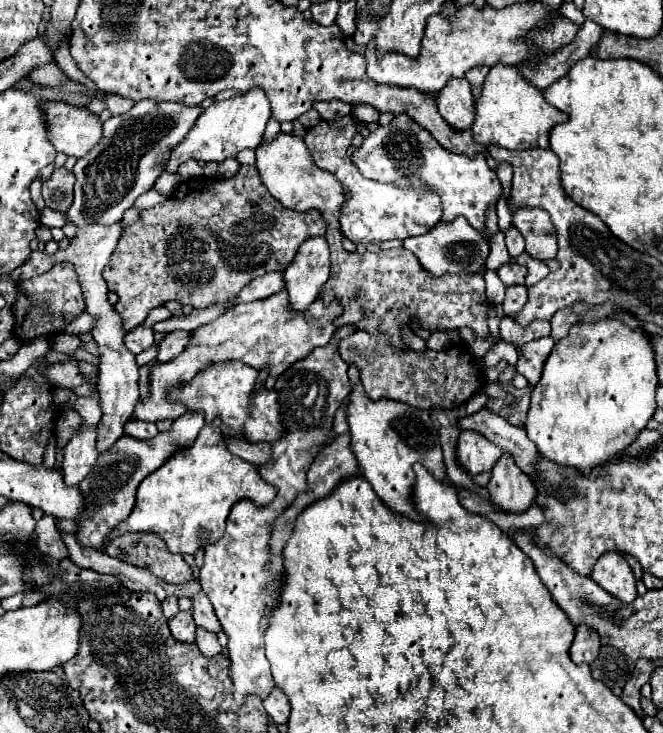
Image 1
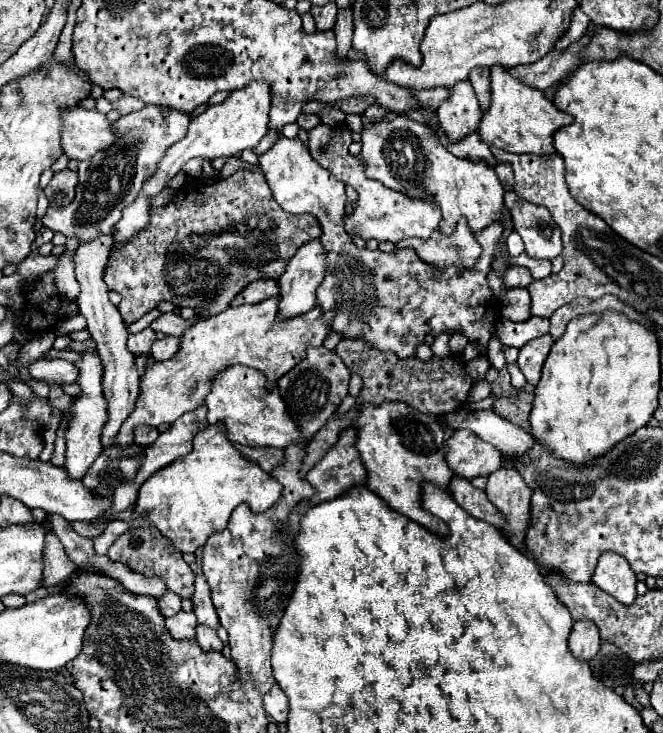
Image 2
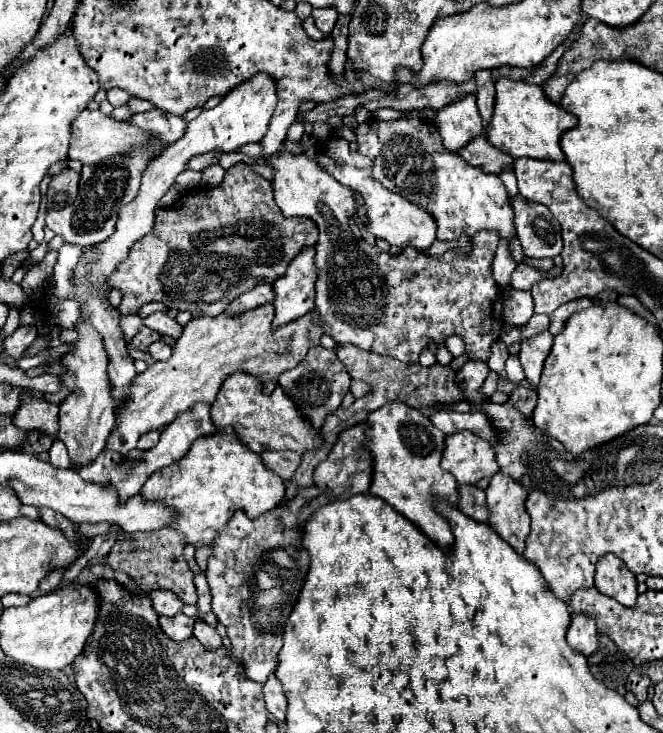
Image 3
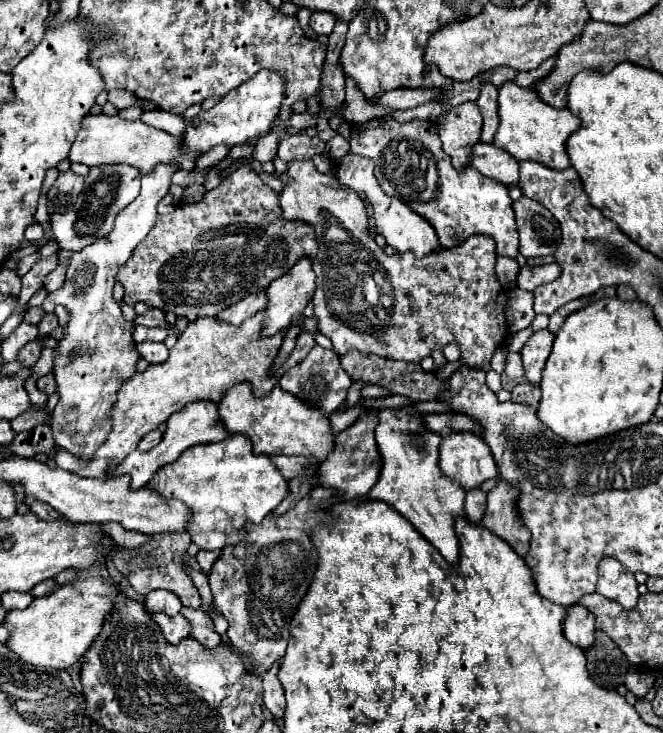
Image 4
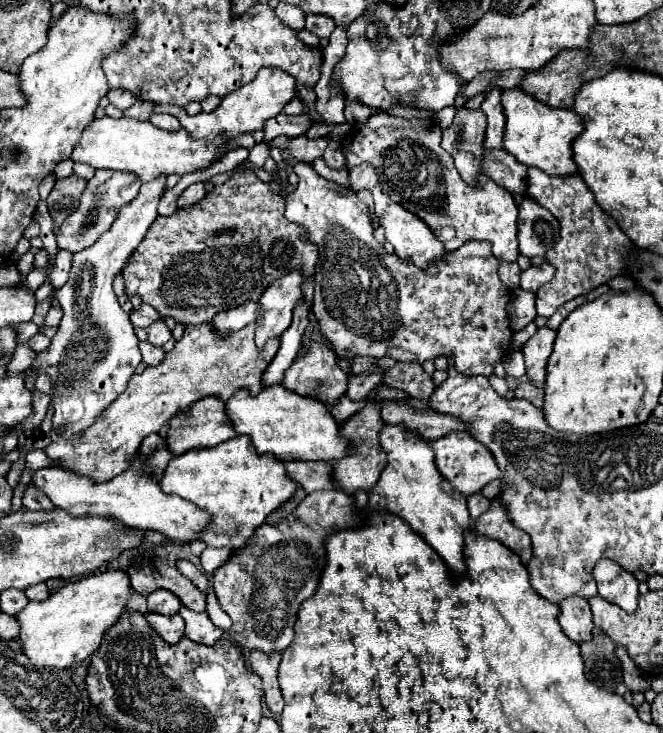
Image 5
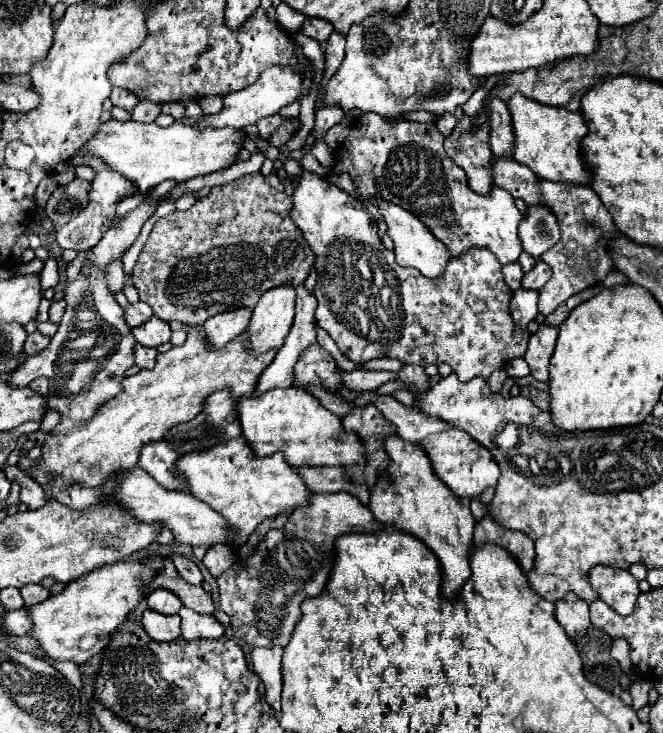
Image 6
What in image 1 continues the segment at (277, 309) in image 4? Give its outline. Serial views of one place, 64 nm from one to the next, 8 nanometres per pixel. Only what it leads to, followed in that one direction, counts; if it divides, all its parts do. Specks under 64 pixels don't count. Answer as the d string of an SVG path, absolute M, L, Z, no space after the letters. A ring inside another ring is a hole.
M326 238L306 240L284 270L284 290L294 312L304 312L320 294L330 274L330 252Z

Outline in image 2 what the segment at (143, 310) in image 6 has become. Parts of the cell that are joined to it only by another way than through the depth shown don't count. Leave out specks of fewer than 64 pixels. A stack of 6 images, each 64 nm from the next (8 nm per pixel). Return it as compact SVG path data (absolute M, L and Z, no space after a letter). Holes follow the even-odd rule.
M168 312L168 314L160 314L160 316L150 324L150 328L152 328L154 332L162 332L162 334L166 334L166 336L176 336L176 338L180 338L182 332L184 332L186 328L190 328L190 324L196 322L196 320L200 320L200 318L202 318L202 316L196 314L194 318L184 320L184 318L180 318L178 314Z

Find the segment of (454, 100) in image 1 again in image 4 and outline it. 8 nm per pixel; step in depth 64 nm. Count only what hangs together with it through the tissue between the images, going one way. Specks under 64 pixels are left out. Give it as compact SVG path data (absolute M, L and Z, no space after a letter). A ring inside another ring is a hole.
M464 102L456 106L452 112L448 112L444 118L438 118L438 130L440 130L440 140L444 152L452 158L452 166L464 170L470 166L472 160L472 146L480 142L480 132L482 132L482 116L480 108L474 102Z

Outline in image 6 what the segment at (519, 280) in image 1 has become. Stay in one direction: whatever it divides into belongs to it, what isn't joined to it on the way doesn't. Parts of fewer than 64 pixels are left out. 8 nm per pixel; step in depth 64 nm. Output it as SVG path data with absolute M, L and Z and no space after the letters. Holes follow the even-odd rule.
M538 260L536 266L534 266L528 274L524 274L524 278L522 278L522 288L540 290L540 288L550 280L550 276L552 276L552 268L550 268L546 262Z

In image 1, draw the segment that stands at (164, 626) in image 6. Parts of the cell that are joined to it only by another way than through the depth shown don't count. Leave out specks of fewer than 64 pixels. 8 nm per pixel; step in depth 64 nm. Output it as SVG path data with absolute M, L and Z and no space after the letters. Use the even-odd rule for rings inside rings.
M190 610L178 612L172 620L168 620L168 628L178 642L194 642L196 638L196 624Z

